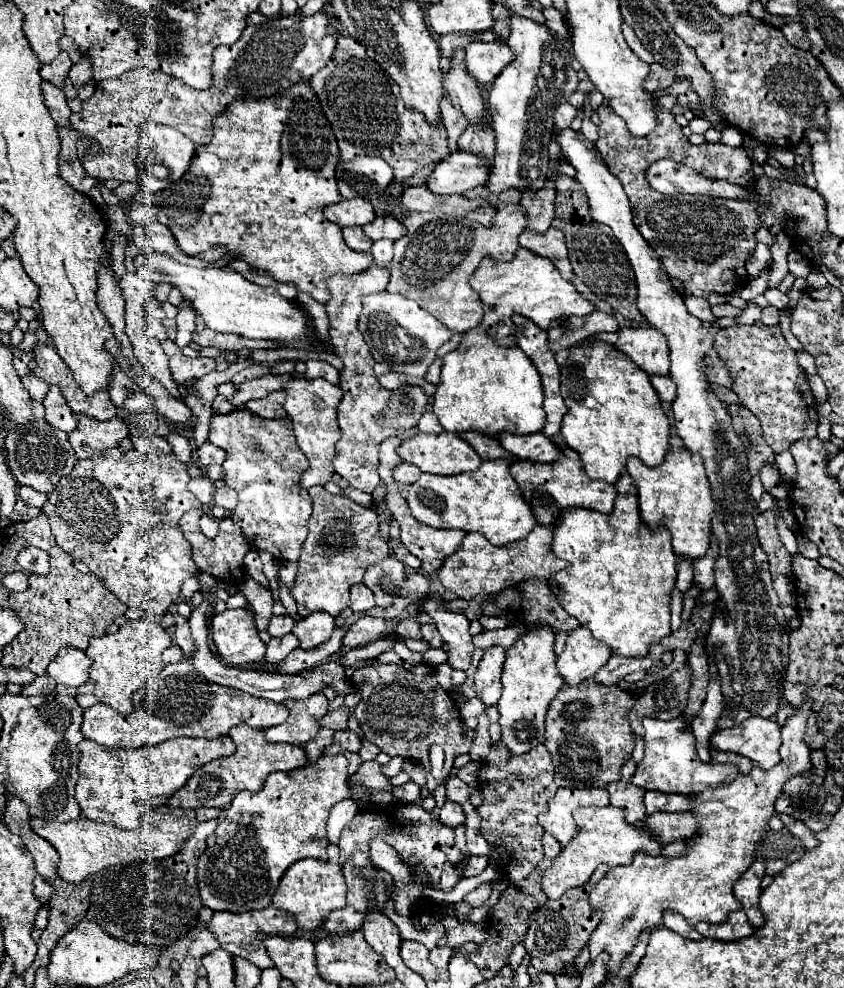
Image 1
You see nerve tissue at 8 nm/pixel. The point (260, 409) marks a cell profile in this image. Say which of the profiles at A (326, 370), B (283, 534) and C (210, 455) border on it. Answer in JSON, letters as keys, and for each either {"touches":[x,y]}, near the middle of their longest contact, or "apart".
{"A":"apart","B":{"touches":[261,417]},"C":"apart"}

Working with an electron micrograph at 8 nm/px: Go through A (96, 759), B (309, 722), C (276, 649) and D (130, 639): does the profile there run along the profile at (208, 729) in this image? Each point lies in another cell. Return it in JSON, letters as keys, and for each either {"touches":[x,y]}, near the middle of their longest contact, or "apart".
{"A":{"touches":[152,744]},"B":{"touches":[280,722]},"C":"apart","D":{"touches":[130,699]}}

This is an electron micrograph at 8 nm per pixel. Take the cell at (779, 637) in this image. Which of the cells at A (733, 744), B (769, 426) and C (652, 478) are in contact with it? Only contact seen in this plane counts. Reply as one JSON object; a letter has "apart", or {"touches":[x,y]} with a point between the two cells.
{"A":{"touches":[763,717]},"B":{"touches":[714,337]},"C":{"touches":[709,484]}}

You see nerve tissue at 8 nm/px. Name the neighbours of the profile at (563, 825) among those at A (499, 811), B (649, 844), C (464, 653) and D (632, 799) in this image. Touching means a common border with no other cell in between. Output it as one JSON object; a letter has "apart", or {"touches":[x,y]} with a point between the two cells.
{"A":{"touches":[545,811]},"B":{"touches":[575,821]},"C":"apart","D":{"touches":[608,795]}}

